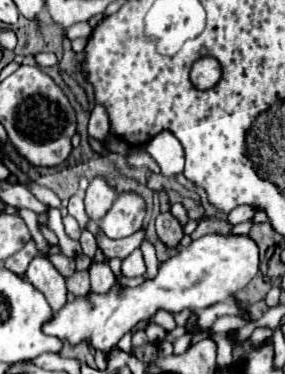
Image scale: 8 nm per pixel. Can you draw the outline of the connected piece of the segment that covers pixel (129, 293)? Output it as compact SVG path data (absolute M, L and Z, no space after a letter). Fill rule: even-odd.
M208 234L194 240L188 248L178 250L166 262L160 262L156 278L146 276L136 288L114 284L106 294L90 292L88 296L76 296L54 312L54 318L42 326L42 332L72 346L88 342L94 350L108 350L116 346L126 332L152 320L158 310L178 314L182 310L202 310L224 302L256 276L258 264L258 246L248 236Z

